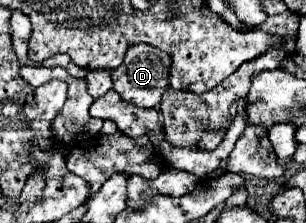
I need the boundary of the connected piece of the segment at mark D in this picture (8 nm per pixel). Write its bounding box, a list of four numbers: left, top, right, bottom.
[111,44,171,108]

